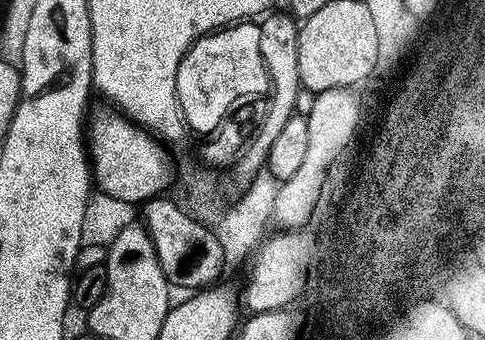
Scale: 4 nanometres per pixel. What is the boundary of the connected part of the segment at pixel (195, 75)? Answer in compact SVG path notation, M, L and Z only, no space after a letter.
M251 20L228 25L196 39L183 55L175 83L176 100L184 123L190 131L193 129L204 136L221 128L239 100L266 95L269 89L268 70L261 58L260 28Z

